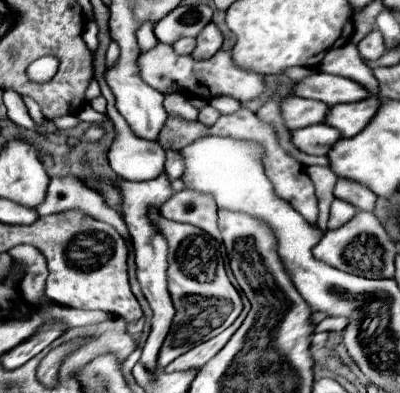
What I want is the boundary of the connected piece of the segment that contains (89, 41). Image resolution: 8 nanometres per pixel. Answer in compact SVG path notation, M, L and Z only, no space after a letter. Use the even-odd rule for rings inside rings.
M88 22L86 24L86 30L84 30L82 38L84 38L86 46L90 48L92 56L96 56L96 50L98 50L98 26L96 26L96 22Z

